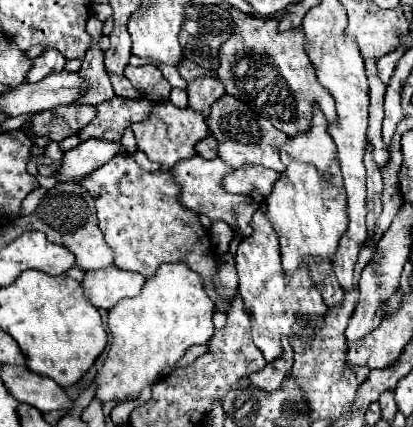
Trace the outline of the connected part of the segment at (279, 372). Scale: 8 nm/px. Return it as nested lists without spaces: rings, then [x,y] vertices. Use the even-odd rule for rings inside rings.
[[[281,337],[281,347],[283,347],[283,353],[277,361],[267,363],[261,371],[257,371],[249,377],[255,387],[259,387],[263,391],[277,389],[281,385],[283,377],[293,367],[293,349],[291,349],[291,343],[289,343],[289,337]]]

